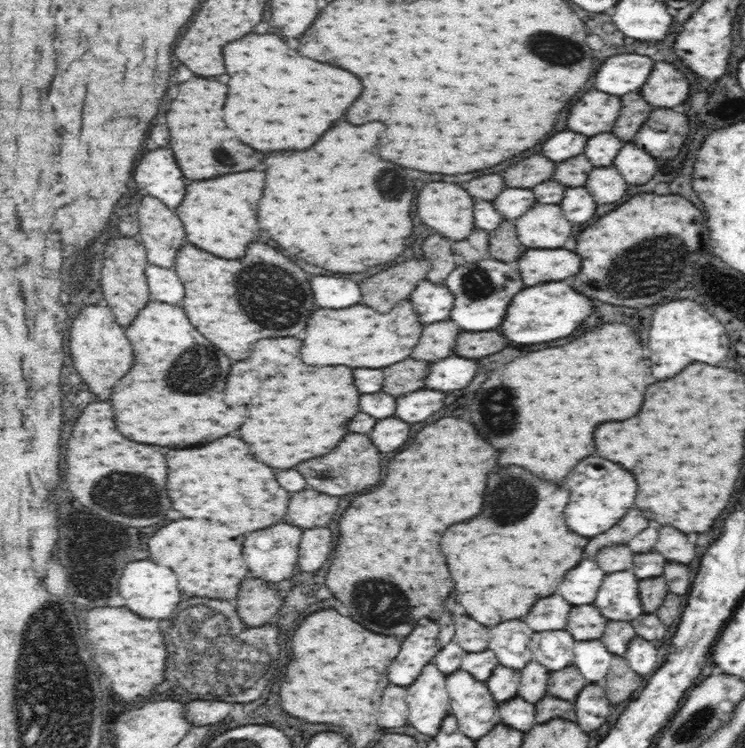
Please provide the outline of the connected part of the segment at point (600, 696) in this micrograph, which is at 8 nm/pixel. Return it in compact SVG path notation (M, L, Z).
M596 684L584 686L576 698L576 712L578 712L576 722L584 732L592 732L600 728L610 714L610 704L604 688Z

